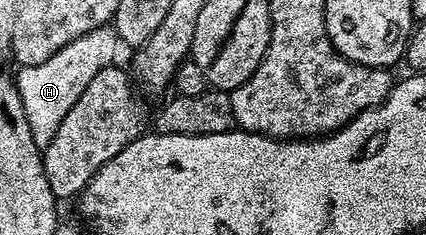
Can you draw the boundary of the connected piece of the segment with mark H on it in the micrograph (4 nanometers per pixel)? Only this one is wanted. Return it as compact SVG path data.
M113 24L101 25L96 27L96 31L90 31L81 41L73 41L68 43L68 47L60 47L60 51L52 55L52 59L44 59L44 63L35 65L24 65L17 70L16 84L24 103L24 115L28 115L28 127L32 127L32 139L36 139L39 149L46 149L48 143L52 143L60 123L64 123L64 115L68 115L68 111L72 111L72 103L80 99L82 91L77 84L74 86L74 80L78 77L78 68L82 61L102 52L101 64L113 65L118 49L120 50L120 42Z

